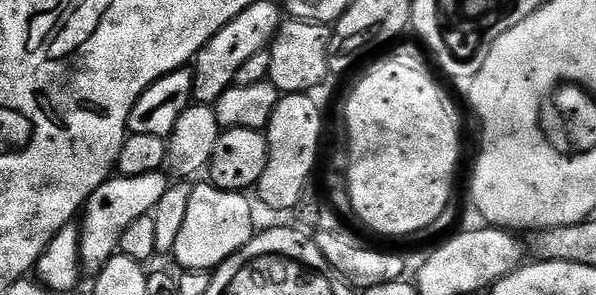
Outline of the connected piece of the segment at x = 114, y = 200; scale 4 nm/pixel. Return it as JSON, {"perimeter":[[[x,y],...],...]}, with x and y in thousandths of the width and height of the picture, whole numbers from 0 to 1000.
{"perimeter":[[[280,583],[247,586],[245,593],[225,593],[211,600],[190,593],[181,603],[158,661],[143,688],[138,712],[134,766],[134,881],[141,888],[143,915],[149,929],[166,925],[168,908],[186,871],[196,868],[205,810],[205,783],[225,756],[225,742],[250,732],[260,712],[262,695],[272,675],[285,631],[285,600]]]}

